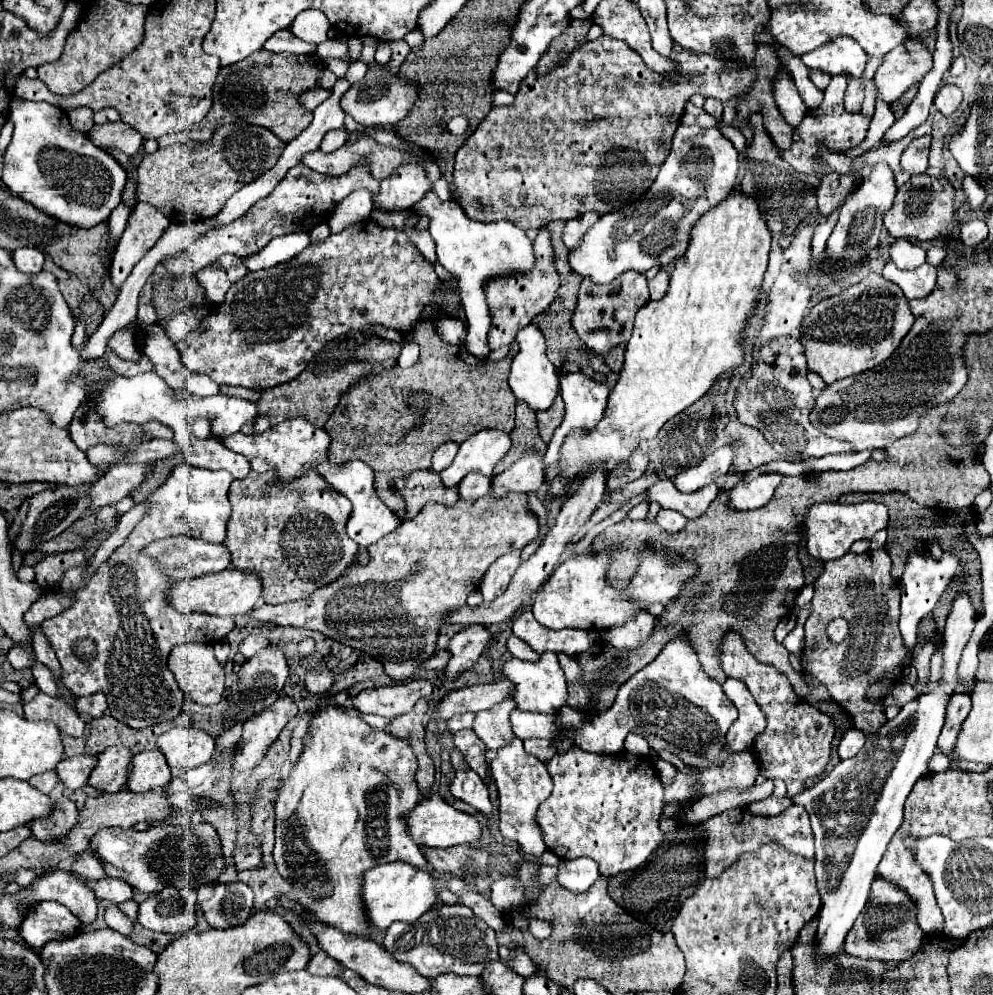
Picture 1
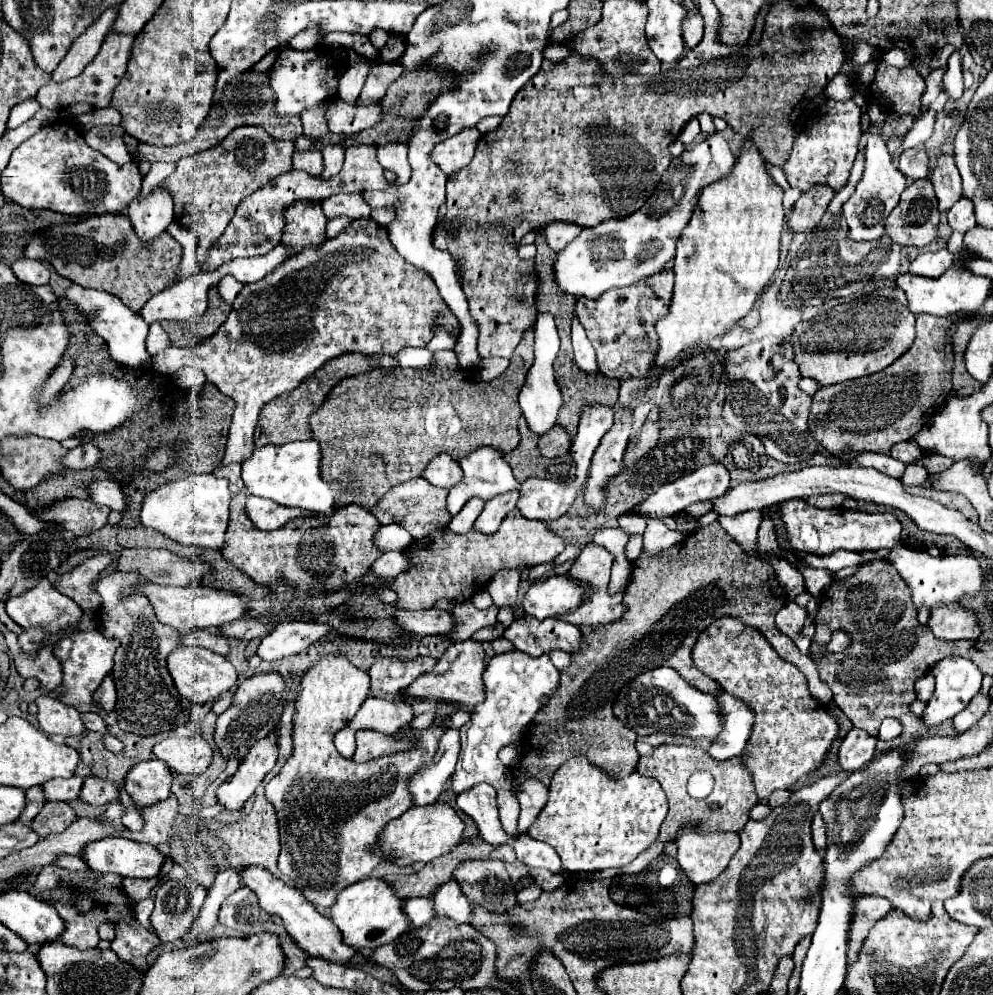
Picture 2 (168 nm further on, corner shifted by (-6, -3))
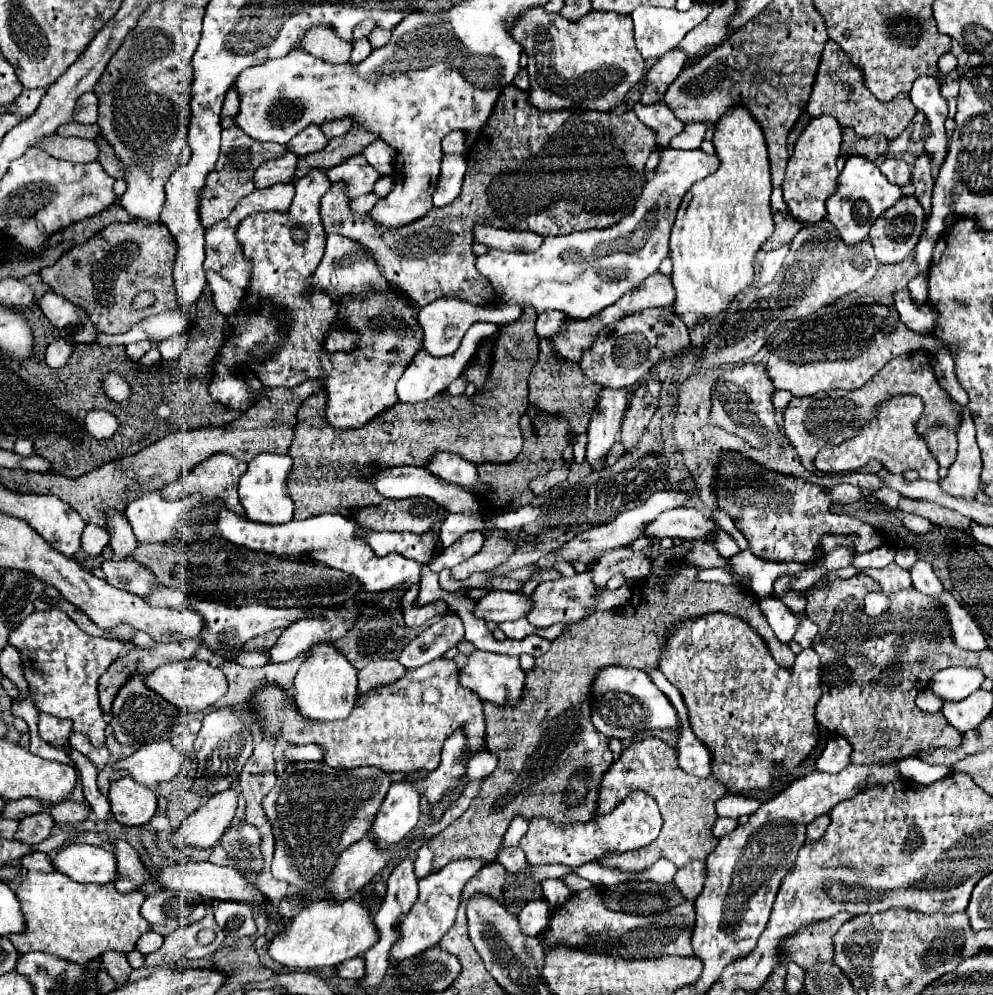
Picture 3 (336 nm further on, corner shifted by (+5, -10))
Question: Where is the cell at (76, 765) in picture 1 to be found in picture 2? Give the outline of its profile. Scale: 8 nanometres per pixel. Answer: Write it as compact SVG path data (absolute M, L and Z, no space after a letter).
M73 775L69 779L51 779L43 785L43 795L45 801L73 801L79 797L83 779L79 775Z

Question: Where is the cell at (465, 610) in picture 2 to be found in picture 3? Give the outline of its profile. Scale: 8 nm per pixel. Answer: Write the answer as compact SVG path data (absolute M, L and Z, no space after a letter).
M448 612L438 622L428 626L420 636L416 636L398 656L398 660L406 668L418 668L434 658L444 656L450 648L454 648L458 642L464 640L464 628L462 620L456 612Z

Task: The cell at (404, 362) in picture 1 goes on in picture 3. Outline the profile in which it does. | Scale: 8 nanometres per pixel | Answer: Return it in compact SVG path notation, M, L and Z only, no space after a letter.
M444 296L440 300L434 300L426 306L420 308L416 320L422 328L422 350L426 350L428 354L432 356L448 356L452 352L456 352L456 348L460 346L460 340L462 336L466 334L466 330L482 320L482 322L494 322L494 324L510 324L514 320L518 320L522 316L522 308L518 304L498 304L498 306L492 306L492 308L486 308L486 306L474 306L474 304L466 304L464 300L458 300L458 298L452 298L452 296Z

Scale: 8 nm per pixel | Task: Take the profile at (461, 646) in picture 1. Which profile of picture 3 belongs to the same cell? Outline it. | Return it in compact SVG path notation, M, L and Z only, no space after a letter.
M448 658L434 660L424 668L408 670L398 682L360 694L350 718L336 722L306 722L294 710L292 690L284 692L276 686L262 688L254 696L252 706L268 734L282 734L290 744L320 744L324 748L324 762L332 768L350 770L356 766L376 766L386 772L402 774L418 768L436 770L442 744L456 728L466 728L468 744L474 750L486 734L482 700L460 686L458 674L456 662Z

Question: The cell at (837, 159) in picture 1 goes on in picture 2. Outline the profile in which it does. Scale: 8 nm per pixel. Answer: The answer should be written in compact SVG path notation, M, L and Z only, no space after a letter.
M859 151L847 185L831 199L819 225L807 233L805 243L789 261L789 269L783 277L781 291L777 297L779 303L783 303L785 307L809 307L809 305L821 305L835 297L849 297L861 287L865 287L865 281L891 277L899 271L901 247L895 245L887 235L879 237L877 241L853 241L847 237L849 227L841 213L841 205L851 197L863 173L863 153L865 151Z

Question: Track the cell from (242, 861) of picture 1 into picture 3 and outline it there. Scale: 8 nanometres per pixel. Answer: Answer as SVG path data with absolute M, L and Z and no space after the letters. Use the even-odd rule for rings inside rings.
M208 906L204 920L200 920L196 924L186 924L184 928L178 928L174 934L164 938L164 944L156 952L146 956L144 966L162 966L168 962L184 962L184 960L192 960L192 958L204 958L204 956L214 954L220 948L222 940L224 940L224 932L214 922L212 910ZM202 930L214 932L214 940L208 946L202 946L198 942L198 934Z

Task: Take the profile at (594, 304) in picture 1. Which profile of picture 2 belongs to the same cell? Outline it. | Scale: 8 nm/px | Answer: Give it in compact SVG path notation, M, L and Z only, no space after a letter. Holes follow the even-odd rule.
M643 281L607 291L599 301L585 301L585 297L577 299L575 313L583 323L587 337L597 353L597 367L603 375L611 379L629 379L629 377L653 377L655 355L659 351L659 337L655 331L655 323L663 319L669 311L669 305L663 303ZM587 307L601 307L599 313L587 325Z

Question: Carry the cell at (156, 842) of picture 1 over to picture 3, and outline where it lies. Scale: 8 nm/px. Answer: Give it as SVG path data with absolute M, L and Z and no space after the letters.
M68 844L52 862L58 872L68 874L76 882L106 884L118 880L116 854L102 846Z

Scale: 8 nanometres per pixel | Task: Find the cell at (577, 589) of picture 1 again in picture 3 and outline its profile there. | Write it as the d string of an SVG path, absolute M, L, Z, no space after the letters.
M488 592L484 598L478 600L474 608L476 618L494 620L496 624L506 620L520 620L526 618L526 614L532 610L530 596L522 592Z

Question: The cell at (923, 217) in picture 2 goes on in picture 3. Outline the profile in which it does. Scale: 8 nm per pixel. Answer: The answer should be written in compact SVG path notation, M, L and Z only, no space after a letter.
M902 196L870 228L870 242L874 246L876 258L882 264L898 264L904 258L912 256L922 230L924 230L924 208L920 206L920 202L914 196Z

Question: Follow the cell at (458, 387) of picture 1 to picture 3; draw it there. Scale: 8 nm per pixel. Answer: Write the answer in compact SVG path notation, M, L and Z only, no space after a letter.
M524 308L524 314L516 322L500 330L494 342L494 356L492 356L492 366L488 374L488 384L482 390L478 390L472 398L464 394L452 396L448 392L442 392L440 396L434 396L428 402L416 402L416 404L396 402L394 406L374 416L362 428L336 430L332 428L332 424L328 424L328 418L326 418L326 402L328 402L326 392L322 390L308 396L298 410L294 440L288 452L294 460L294 470L288 480L288 490L296 504L294 520L304 520L318 514L342 514L354 520L364 506L378 504L384 498L376 494L372 484L368 484L370 474L376 476L376 472L384 472L384 468L402 466L402 464L426 466L428 460L432 460L432 456L436 456L438 452L454 452L476 464L514 460L522 450L522 434L520 434L518 422L528 408L528 376L532 374L532 368L538 360L538 334L534 326L536 326L534 308Z

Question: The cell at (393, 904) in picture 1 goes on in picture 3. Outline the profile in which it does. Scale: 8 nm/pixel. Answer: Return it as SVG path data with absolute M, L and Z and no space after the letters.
M352 898L344 900L344 904L336 904L336 900L316 900L304 910L300 910L270 944L270 956L274 962L296 968L296 970L316 970L322 966L338 966L344 960L364 956L372 944L376 944L380 936L376 936L376 924L372 924L372 916L368 908L364 908L362 900Z

